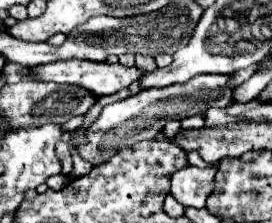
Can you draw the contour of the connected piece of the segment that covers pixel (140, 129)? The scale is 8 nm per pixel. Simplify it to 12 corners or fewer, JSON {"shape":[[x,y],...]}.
{"shape":[[198,75],[104,107],[78,147],[92,165],[172,119],[228,107],[226,75]]}

